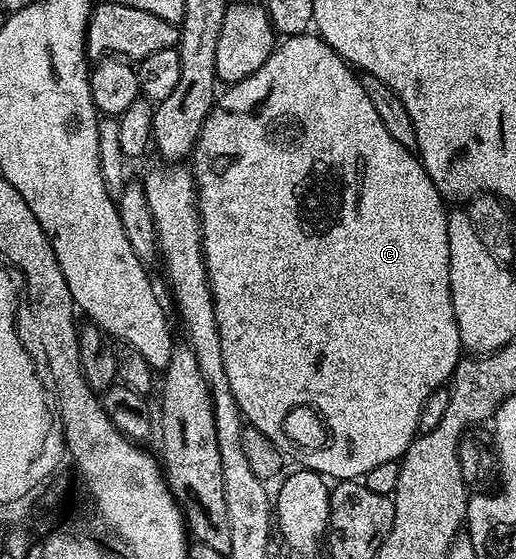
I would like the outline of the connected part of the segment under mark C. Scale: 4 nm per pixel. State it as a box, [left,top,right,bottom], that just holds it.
[193,34,464,481]

